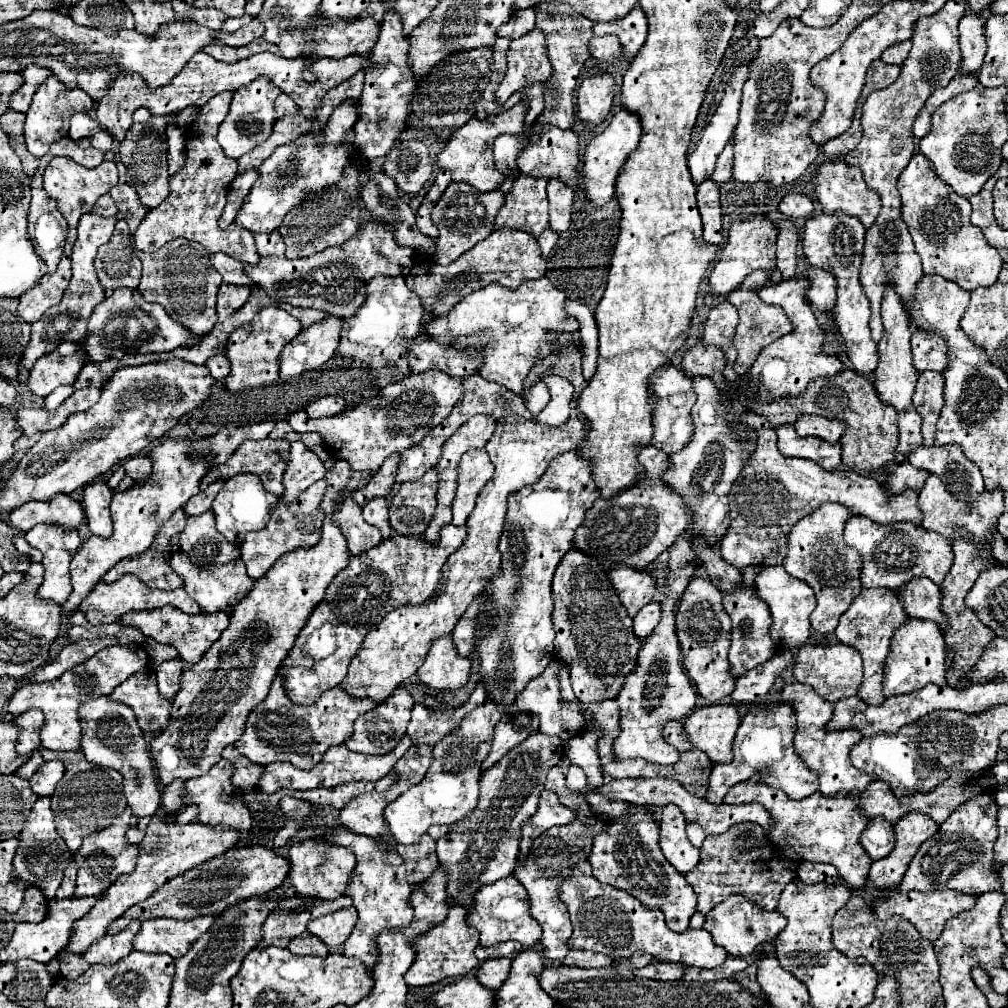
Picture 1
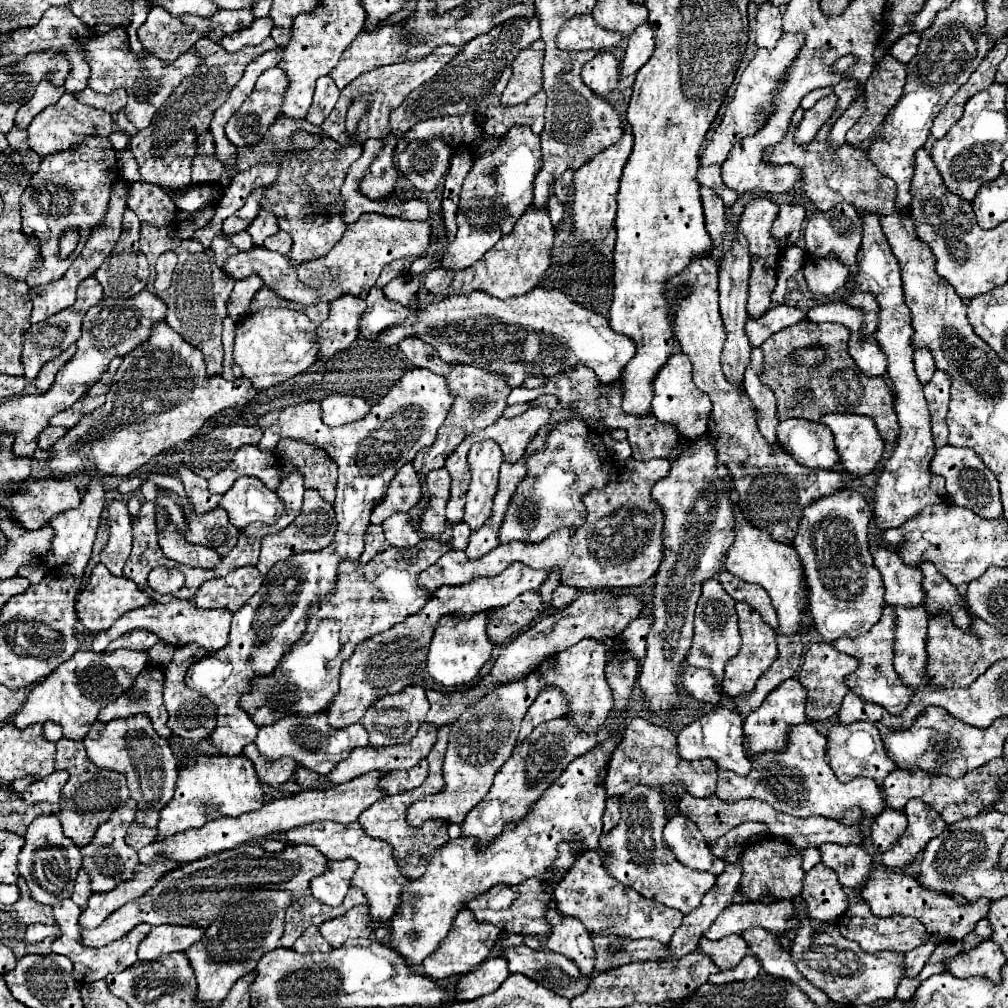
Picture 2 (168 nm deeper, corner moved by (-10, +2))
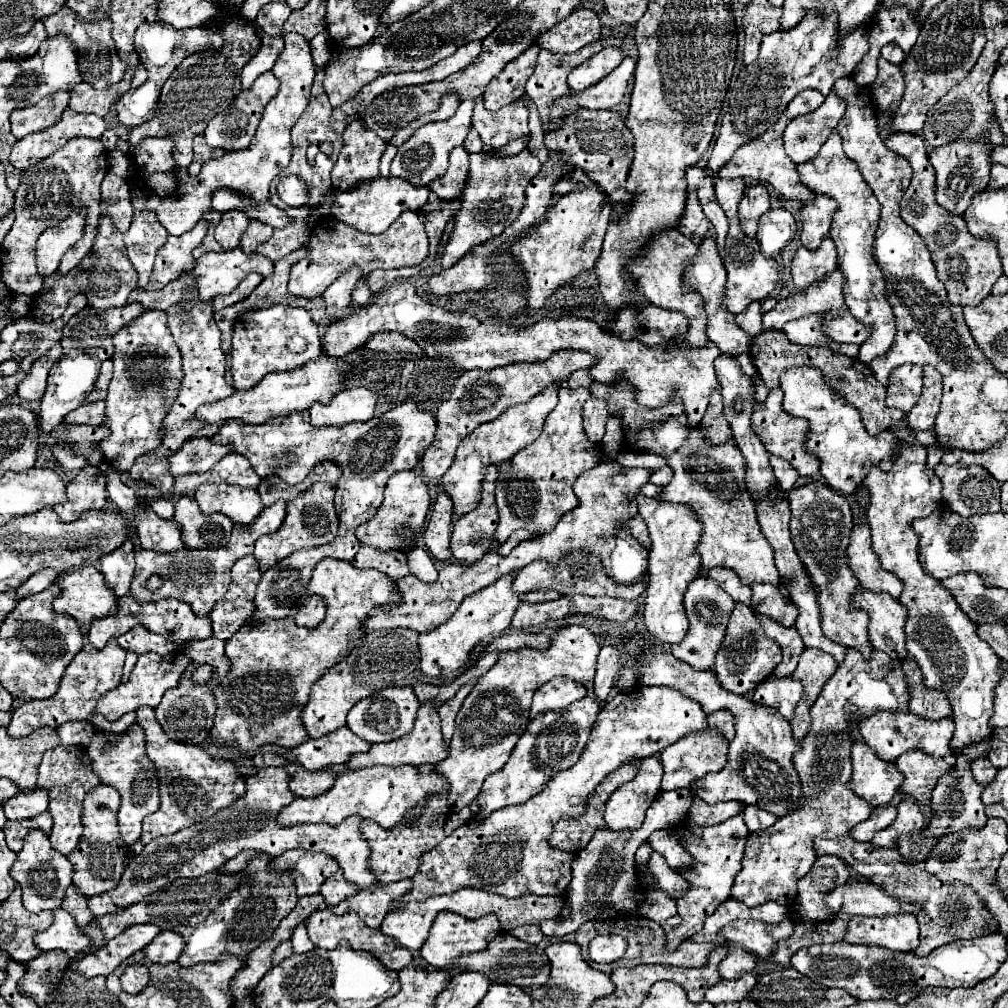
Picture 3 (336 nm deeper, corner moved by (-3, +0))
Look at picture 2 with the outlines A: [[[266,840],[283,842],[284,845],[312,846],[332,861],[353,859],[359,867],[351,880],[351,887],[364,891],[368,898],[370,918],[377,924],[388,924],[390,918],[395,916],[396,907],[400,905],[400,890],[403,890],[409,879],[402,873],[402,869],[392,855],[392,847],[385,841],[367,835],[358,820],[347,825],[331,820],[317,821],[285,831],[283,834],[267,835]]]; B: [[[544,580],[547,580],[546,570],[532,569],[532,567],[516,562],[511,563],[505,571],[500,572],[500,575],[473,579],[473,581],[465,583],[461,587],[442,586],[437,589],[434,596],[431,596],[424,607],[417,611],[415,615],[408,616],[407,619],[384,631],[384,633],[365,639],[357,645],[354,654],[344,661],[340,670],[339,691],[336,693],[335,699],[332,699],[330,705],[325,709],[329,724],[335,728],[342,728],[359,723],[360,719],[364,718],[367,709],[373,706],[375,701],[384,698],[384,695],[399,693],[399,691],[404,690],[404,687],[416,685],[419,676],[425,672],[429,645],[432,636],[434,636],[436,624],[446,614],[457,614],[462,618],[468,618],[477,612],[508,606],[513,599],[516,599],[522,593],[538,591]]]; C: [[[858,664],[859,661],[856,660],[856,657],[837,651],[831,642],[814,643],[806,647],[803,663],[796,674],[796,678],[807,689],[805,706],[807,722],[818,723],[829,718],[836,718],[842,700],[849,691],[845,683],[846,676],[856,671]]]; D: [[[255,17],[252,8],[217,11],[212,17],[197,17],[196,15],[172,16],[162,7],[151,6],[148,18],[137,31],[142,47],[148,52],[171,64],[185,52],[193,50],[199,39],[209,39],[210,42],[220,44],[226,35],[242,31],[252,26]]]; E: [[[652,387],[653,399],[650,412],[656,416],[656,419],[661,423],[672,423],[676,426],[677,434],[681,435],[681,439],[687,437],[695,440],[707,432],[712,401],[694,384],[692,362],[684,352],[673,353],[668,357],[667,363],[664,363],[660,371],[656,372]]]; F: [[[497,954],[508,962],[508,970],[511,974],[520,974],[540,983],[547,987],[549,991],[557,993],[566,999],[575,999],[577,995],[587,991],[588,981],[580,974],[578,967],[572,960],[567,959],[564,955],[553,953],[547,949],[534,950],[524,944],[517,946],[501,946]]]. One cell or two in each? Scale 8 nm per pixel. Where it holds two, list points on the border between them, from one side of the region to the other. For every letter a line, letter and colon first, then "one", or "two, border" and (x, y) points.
A: one
B: one
C: one
D: one
E: one
F: one

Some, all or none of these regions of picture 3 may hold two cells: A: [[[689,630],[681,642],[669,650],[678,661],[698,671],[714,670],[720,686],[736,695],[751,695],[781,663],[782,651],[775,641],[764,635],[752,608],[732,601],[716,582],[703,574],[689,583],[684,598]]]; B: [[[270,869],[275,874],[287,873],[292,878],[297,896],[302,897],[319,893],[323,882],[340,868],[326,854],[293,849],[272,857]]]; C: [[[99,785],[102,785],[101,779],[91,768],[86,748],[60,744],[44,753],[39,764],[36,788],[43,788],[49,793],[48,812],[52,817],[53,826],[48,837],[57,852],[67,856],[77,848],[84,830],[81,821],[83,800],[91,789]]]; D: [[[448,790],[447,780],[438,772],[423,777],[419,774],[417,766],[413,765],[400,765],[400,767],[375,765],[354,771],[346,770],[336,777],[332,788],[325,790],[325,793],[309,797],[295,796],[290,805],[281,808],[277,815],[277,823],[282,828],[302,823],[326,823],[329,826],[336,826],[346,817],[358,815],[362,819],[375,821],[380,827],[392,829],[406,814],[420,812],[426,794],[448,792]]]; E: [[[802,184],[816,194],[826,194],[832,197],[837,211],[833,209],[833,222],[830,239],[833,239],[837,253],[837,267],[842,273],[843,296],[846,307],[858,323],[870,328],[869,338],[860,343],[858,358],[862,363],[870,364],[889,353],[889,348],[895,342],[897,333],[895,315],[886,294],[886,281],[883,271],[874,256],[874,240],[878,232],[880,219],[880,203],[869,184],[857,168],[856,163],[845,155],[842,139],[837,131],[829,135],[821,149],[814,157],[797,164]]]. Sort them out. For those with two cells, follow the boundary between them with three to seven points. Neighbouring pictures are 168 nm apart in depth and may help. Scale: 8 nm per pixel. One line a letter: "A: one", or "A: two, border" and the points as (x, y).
A: two, border (736, 602), (728, 617), (722, 643), (714, 658), (714, 669)
B: one
C: one
D: one
E: one

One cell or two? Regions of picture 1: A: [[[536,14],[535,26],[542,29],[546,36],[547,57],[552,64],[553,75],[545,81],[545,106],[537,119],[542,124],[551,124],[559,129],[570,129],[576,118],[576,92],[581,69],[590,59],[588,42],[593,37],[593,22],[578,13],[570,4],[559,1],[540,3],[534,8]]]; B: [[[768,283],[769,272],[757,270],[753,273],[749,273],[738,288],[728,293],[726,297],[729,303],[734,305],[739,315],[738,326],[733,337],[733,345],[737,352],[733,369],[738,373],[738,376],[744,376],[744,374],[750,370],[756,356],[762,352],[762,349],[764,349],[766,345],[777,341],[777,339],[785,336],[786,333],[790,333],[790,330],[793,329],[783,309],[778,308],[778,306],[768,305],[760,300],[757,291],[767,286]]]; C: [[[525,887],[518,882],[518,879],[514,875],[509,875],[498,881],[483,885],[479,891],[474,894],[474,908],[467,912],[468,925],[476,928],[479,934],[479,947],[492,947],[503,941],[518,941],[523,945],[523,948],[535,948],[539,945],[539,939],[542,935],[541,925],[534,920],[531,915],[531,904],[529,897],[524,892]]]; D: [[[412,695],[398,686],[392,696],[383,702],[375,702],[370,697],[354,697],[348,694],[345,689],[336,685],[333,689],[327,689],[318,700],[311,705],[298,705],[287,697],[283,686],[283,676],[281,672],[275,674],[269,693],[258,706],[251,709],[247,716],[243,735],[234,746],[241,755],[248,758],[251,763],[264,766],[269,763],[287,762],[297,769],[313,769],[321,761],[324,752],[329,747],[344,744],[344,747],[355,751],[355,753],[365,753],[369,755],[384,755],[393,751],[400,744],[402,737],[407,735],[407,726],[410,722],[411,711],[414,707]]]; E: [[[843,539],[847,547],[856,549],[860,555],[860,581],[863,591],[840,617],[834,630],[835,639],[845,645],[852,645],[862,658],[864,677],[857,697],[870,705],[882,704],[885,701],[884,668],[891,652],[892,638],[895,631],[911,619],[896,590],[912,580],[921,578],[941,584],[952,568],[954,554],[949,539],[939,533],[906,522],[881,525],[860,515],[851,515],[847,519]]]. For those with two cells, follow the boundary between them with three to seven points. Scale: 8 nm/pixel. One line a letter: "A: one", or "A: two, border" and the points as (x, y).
A: one
B: one
C: one
D: two, border (379, 702), (353, 723), (352, 733), (342, 743)
E: two, border (863, 589), (884, 587), (895, 591)

